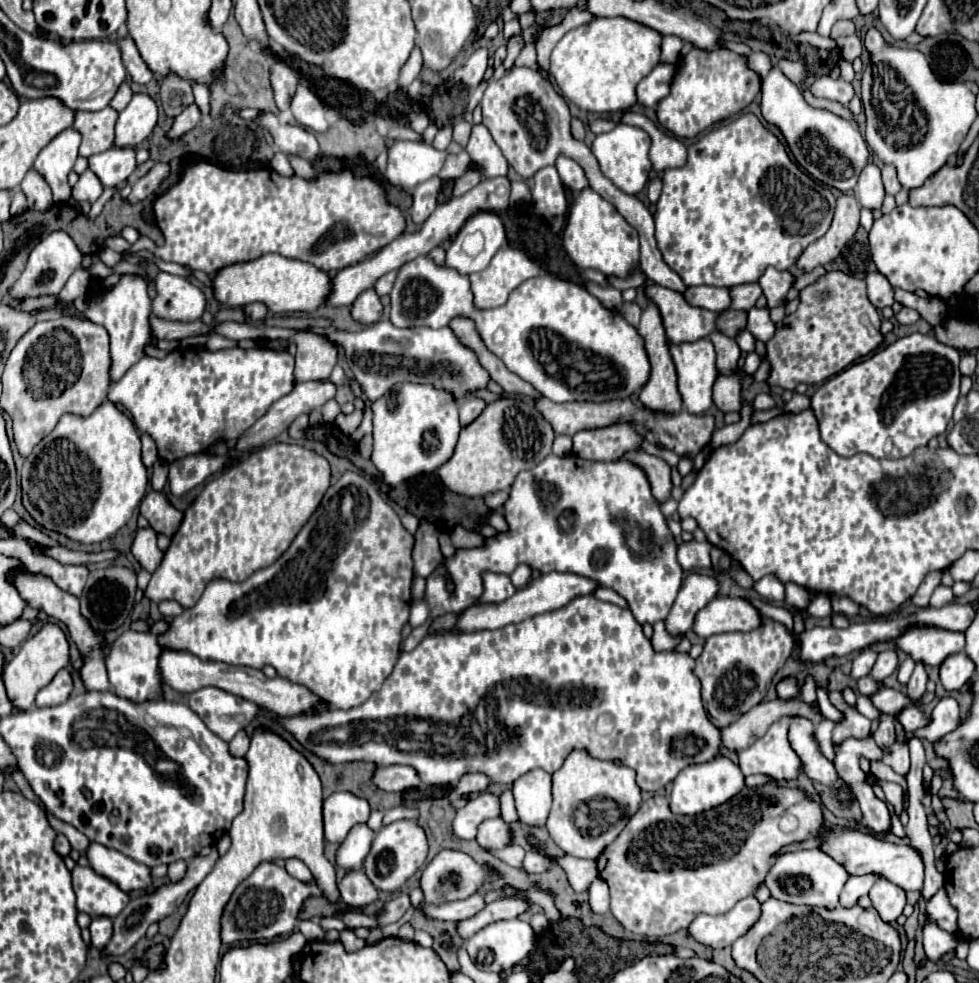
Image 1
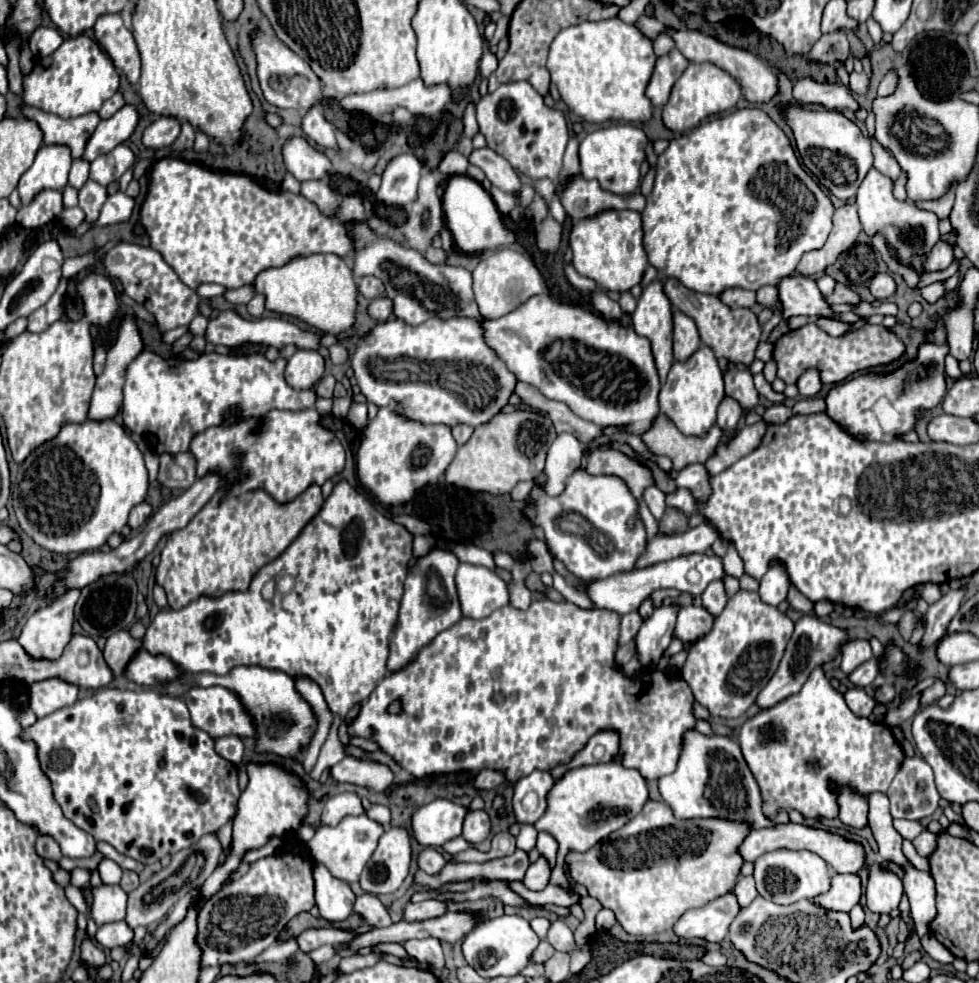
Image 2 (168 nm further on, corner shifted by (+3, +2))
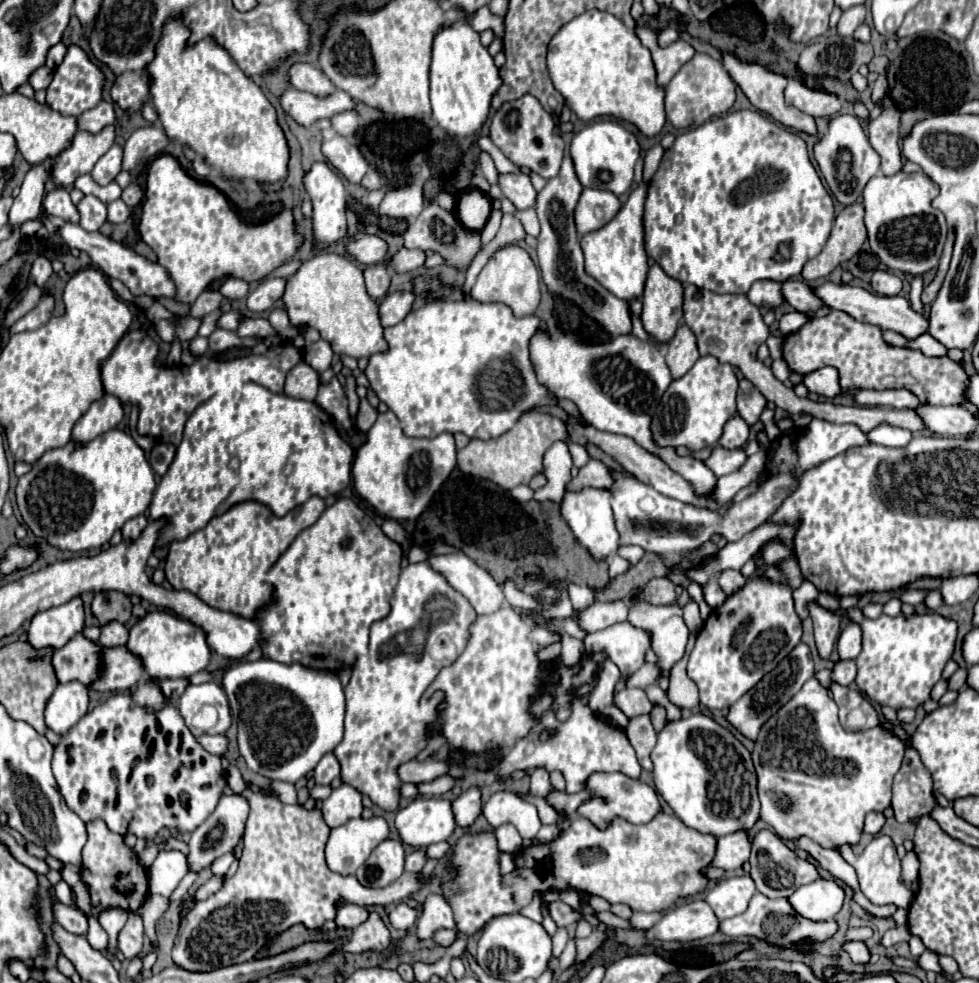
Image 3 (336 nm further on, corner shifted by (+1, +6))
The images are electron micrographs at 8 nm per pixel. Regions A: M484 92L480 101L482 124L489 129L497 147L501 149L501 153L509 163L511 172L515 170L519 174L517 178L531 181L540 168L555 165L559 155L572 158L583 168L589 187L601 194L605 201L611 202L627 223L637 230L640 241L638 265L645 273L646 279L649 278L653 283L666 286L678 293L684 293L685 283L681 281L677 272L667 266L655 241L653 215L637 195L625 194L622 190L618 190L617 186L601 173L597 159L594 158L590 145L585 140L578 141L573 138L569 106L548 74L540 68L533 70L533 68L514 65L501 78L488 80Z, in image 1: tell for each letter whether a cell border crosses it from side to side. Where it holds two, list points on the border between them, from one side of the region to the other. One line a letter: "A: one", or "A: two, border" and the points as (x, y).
A: one

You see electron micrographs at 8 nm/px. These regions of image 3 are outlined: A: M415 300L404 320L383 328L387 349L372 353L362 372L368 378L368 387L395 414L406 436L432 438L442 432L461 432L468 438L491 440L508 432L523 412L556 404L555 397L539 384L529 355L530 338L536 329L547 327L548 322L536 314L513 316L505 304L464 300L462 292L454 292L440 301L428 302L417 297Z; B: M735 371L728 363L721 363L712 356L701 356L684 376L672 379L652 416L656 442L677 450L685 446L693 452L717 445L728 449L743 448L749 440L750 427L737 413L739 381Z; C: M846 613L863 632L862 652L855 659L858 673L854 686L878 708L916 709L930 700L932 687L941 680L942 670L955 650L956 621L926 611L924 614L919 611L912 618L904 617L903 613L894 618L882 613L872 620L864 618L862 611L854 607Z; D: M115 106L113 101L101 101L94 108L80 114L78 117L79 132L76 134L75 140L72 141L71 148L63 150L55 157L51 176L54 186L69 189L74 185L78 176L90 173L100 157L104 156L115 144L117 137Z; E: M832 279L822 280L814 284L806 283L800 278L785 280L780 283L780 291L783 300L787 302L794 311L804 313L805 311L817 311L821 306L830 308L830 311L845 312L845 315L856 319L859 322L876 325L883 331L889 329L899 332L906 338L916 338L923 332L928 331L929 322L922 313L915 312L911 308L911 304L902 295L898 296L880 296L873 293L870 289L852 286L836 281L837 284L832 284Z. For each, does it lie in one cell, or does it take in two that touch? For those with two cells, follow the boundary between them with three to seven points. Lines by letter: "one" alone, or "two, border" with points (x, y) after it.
A: one
B: two, border (736, 413), (723, 424), (721, 434), (716, 442), (717, 444)
C: one
D: two, border (114, 125), (105, 125), (96, 132), (79, 131)
E: two, border (812, 284), (811, 292), (823, 305)

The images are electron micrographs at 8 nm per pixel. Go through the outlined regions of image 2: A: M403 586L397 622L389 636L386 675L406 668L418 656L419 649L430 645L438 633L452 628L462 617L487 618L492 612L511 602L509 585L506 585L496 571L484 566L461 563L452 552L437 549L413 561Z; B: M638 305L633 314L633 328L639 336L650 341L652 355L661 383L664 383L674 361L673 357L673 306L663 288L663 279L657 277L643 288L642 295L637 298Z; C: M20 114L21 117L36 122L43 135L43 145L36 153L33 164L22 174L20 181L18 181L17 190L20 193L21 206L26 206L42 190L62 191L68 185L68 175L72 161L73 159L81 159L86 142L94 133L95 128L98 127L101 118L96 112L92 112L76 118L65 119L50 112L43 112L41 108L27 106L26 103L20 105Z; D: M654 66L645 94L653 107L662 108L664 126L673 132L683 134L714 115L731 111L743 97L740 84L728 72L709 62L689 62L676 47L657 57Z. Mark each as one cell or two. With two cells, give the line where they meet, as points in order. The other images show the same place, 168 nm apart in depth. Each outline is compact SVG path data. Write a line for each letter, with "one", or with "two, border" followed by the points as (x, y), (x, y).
A: two, border (460, 562), (454, 574), (454, 583), (463, 616)
B: one
C: two, border (43, 145), (63, 144), (73, 158)
D: two, border (689, 62), (673, 83), (668, 99), (661, 107)

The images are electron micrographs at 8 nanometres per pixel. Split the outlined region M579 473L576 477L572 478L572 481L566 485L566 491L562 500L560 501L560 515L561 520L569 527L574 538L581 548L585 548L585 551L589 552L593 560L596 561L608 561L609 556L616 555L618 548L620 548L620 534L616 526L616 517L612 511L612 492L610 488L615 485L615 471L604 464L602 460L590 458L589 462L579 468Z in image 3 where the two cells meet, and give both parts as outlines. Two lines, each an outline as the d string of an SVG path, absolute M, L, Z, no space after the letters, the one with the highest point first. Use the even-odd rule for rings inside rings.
M590 458L589 462L579 469L578 475L566 485L566 490L579 491L585 486L610 489L615 485L615 471L602 460Z
M585 486L579 491L567 489L559 503L561 520L569 527L580 547L585 548L596 561L608 561L609 556L616 555L621 546L612 498L609 489Z

